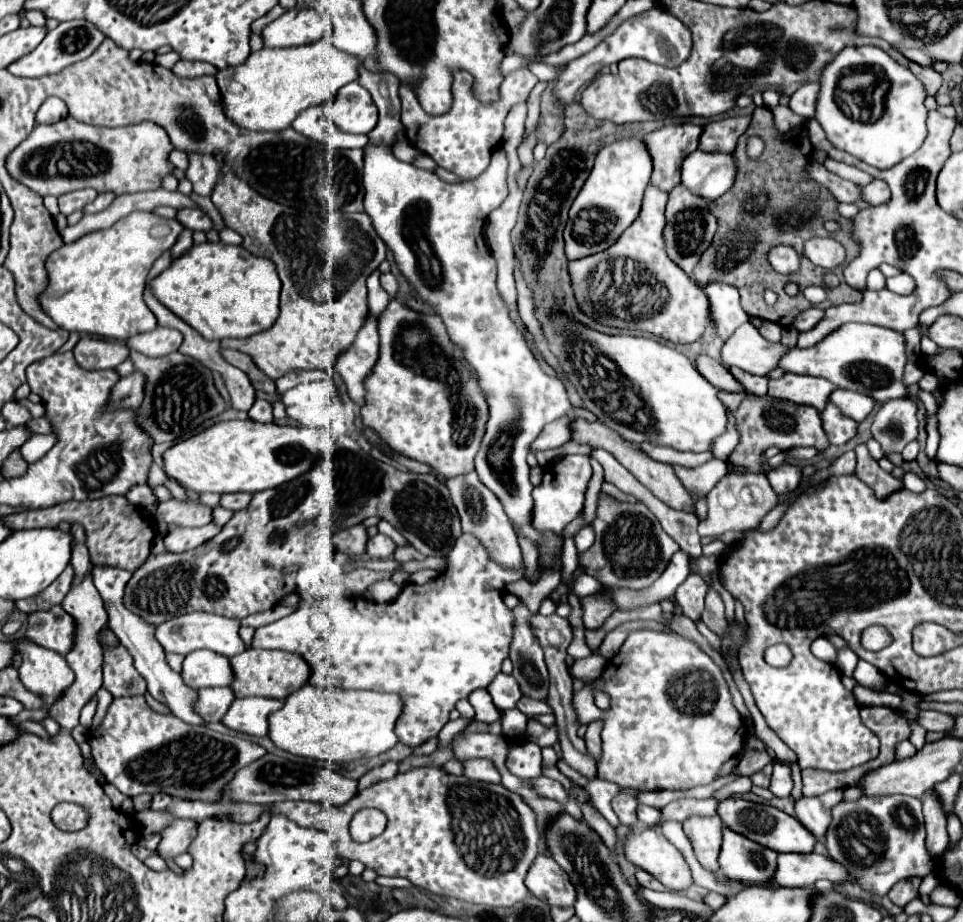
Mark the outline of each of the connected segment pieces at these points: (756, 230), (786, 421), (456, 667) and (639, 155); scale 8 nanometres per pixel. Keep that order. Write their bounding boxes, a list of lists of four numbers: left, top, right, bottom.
[[694,107,860,327],[718,391,830,473],[252,533,524,747],[564,137,652,261]]

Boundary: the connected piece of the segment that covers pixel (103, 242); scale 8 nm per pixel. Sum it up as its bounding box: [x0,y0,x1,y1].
[40,211,182,341]

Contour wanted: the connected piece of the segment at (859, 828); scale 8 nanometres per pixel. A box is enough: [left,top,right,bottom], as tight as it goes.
[824,795,932,895]

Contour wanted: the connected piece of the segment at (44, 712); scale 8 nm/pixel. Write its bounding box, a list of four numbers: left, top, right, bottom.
[8,643,74,724]

